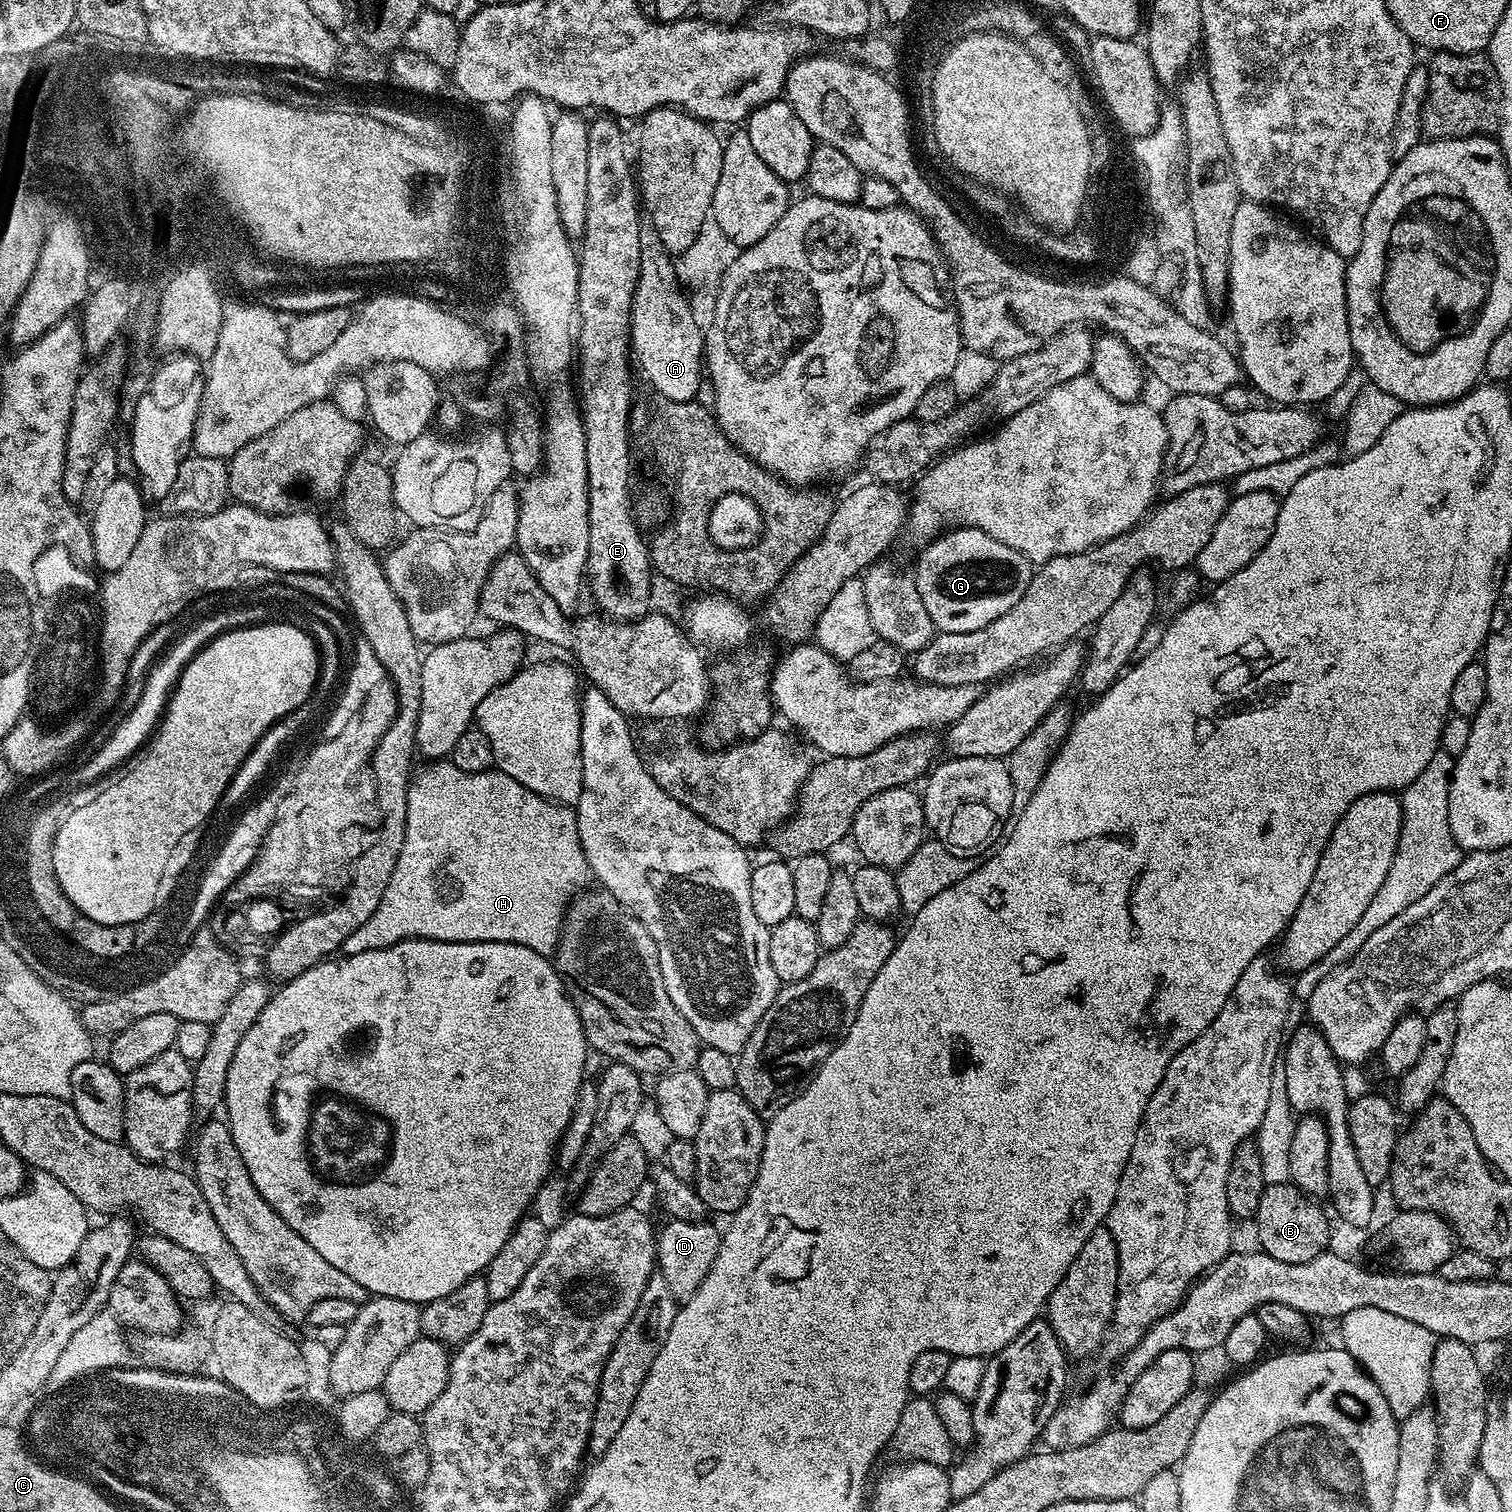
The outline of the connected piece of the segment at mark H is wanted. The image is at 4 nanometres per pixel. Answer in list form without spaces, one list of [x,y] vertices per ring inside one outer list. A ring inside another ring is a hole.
[[[432,762],[424,773],[415,777],[408,790],[408,813],[406,814],[406,842],[402,846],[402,854],[398,854],[398,866],[394,866],[394,874],[386,886],[386,894],[382,894],[382,902],[378,902],[378,910],[350,938],[346,938],[342,949],[343,955],[353,956],[366,950],[382,950],[394,946],[403,940],[441,940],[455,944],[473,944],[479,940],[493,940],[507,944],[521,944],[538,954],[551,957],[560,940],[560,929],[564,927],[564,914],[574,897],[589,887],[590,873],[586,854],[578,838],[578,822],[575,811],[569,805],[555,803],[546,797],[539,796],[526,786],[520,785],[514,778],[493,770],[470,774],[458,770],[450,762]]]

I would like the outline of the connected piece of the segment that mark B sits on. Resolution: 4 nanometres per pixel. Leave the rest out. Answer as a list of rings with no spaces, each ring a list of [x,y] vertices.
[[[1292,1183],[1270,1184],[1265,1187],[1258,1202],[1254,1217],[1256,1236],[1260,1239],[1263,1255],[1278,1258],[1278,1262],[1310,1262],[1318,1258],[1329,1247],[1328,1216],[1329,1213],[1319,1208],[1317,1201],[1298,1190]]]

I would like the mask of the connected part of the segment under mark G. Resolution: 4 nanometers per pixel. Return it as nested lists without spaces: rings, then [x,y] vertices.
[[[953,528],[927,541],[921,548],[924,549],[914,569],[918,594],[922,594],[922,606],[926,606],[926,614],[930,614],[932,625],[940,632],[966,634],[970,630],[982,630],[994,622],[994,618],[1002,618],[1006,610],[1013,608],[1032,581],[1034,565],[1031,560],[977,528]]]

